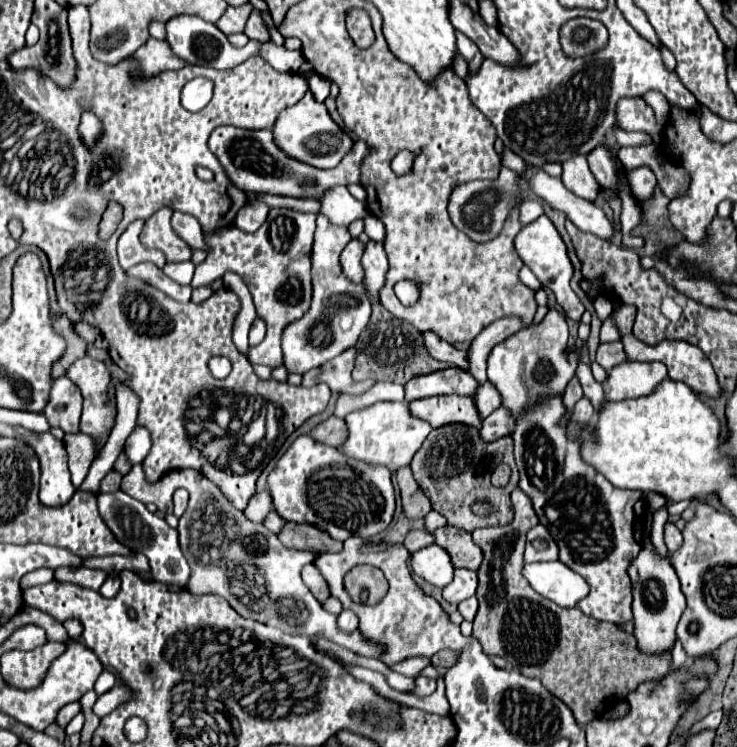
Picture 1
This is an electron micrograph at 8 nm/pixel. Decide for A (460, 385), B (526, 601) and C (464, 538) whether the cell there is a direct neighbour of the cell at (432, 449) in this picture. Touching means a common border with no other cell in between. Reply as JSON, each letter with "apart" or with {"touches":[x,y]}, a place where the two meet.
{"A":"apart","B":{"touches":[507,523]},"C":{"touches":[459,528]}}

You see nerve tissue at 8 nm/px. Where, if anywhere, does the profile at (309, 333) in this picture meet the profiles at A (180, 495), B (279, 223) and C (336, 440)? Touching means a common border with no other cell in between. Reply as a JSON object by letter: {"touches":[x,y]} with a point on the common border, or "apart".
{"A":"apart","B":{"touches":[311,291]},"C":"apart"}

